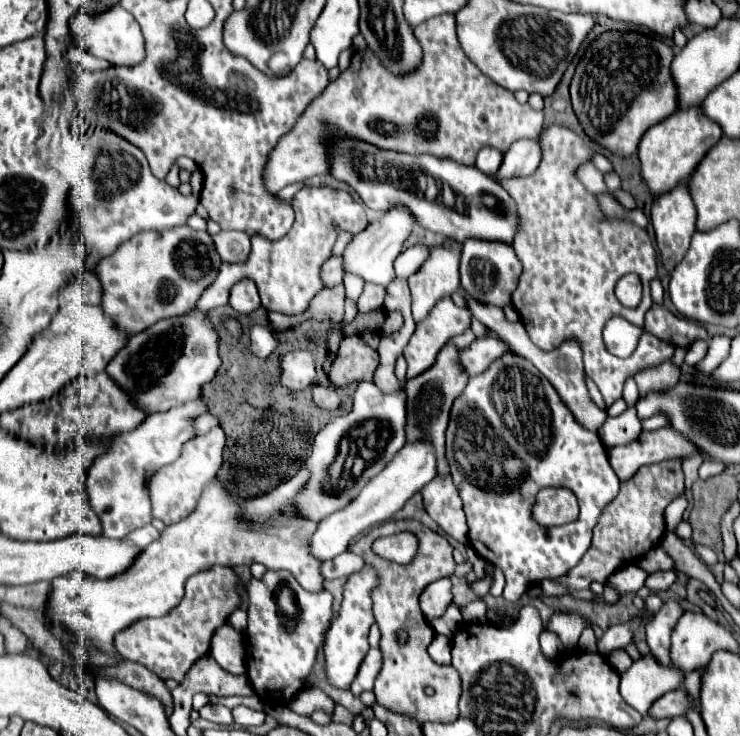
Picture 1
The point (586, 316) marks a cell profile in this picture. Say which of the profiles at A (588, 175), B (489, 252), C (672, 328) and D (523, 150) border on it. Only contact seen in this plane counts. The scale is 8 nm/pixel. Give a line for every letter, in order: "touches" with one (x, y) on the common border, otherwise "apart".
A: touches (581, 180)
B: touches (520, 272)
C: touches (660, 337)
D: touches (537, 166)

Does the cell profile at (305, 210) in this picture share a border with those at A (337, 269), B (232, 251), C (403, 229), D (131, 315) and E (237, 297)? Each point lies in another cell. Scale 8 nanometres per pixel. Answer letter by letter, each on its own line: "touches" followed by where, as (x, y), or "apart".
A: touches (320, 272)
B: touches (245, 258)
C: touches (365, 228)
D: touches (210, 285)
E: touches (248, 280)

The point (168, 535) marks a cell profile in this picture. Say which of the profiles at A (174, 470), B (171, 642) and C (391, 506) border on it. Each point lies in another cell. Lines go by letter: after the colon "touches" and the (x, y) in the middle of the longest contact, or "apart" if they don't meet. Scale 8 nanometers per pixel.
A: touches (195, 504)
B: touches (172, 609)
C: touches (308, 546)

